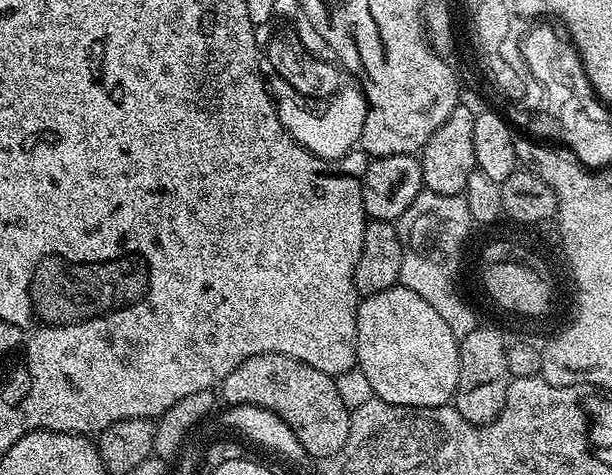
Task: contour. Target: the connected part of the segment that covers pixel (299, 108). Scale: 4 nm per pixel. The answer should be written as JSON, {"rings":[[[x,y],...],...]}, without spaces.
{"rings":[[[278,74],[269,78],[269,86],[276,100],[276,110],[283,127],[308,150],[326,160],[338,160],[351,152],[361,139],[368,103],[363,92],[356,86],[343,86],[327,97],[305,97],[296,92]]]}

